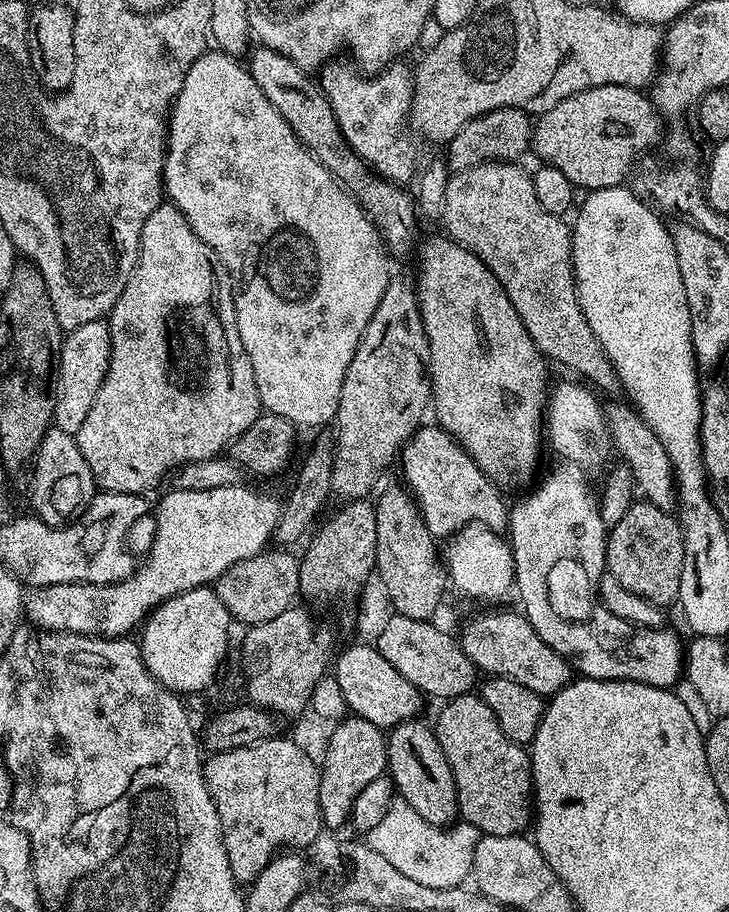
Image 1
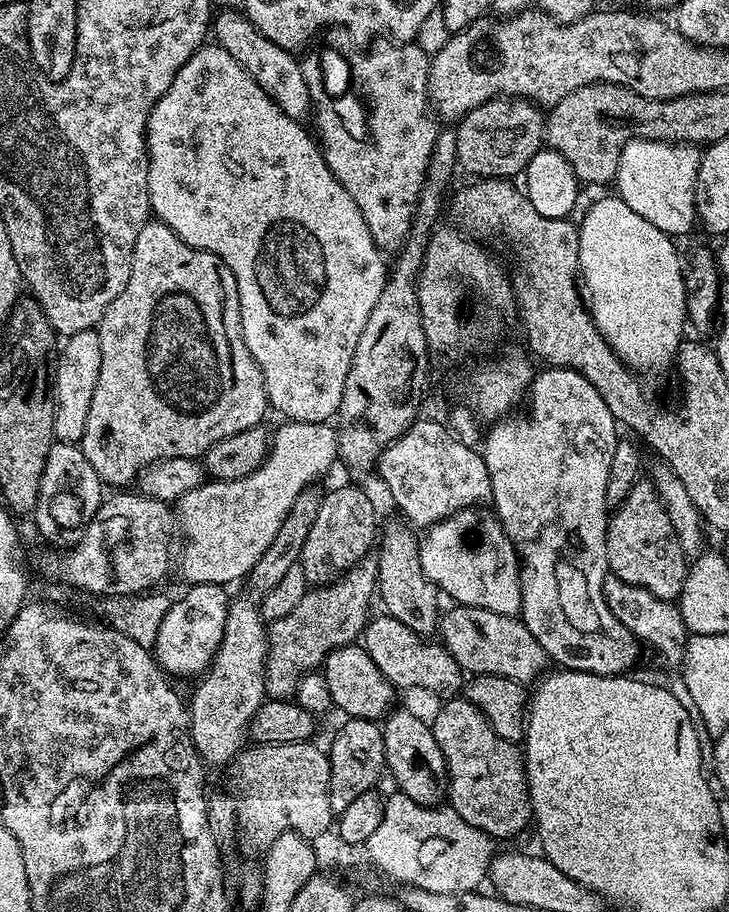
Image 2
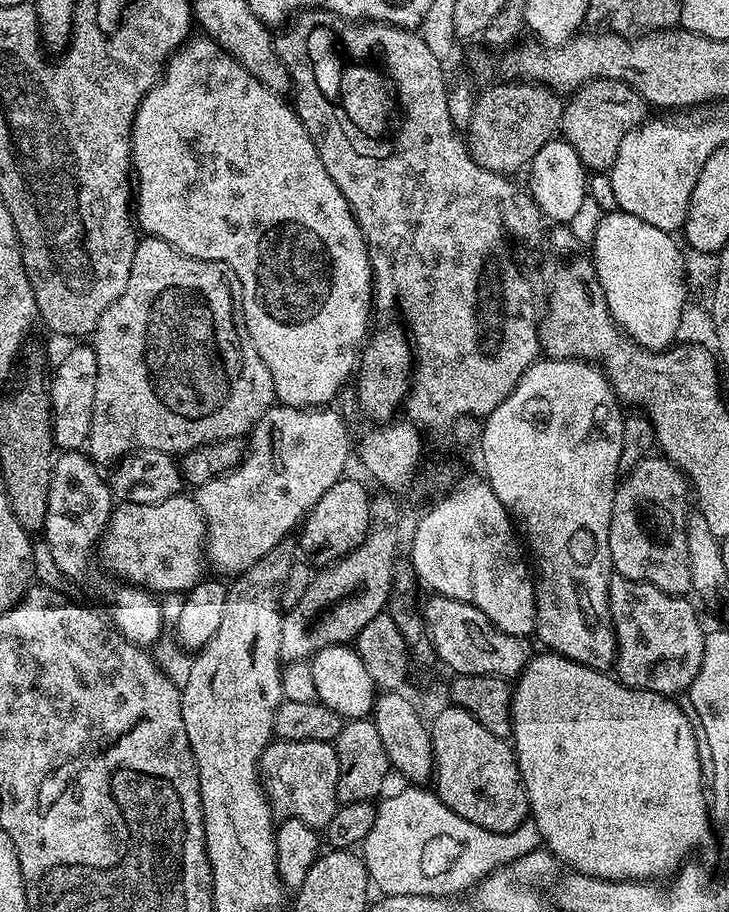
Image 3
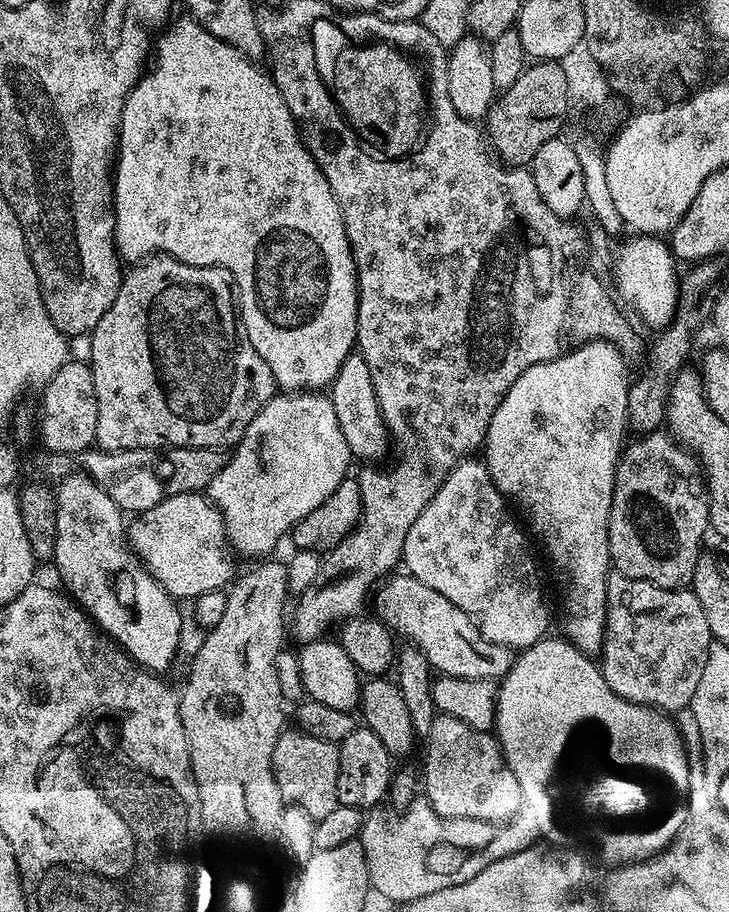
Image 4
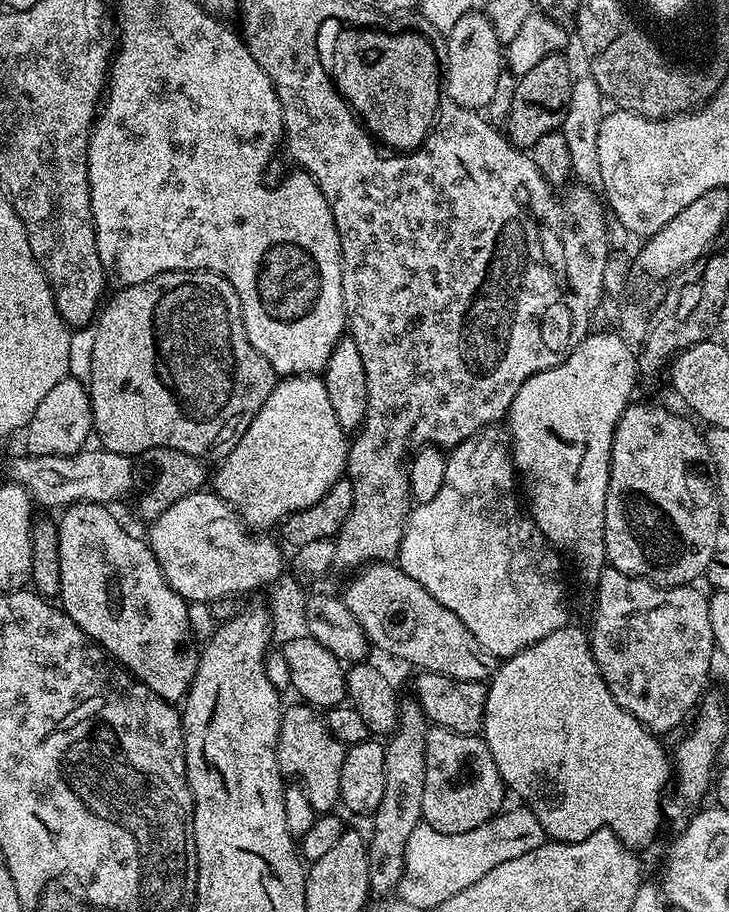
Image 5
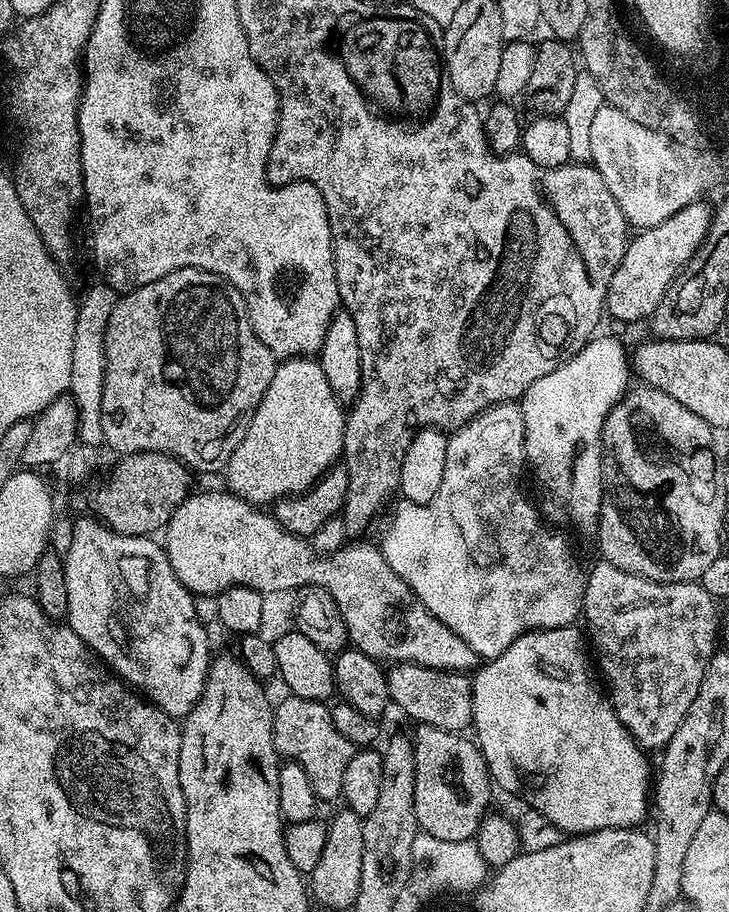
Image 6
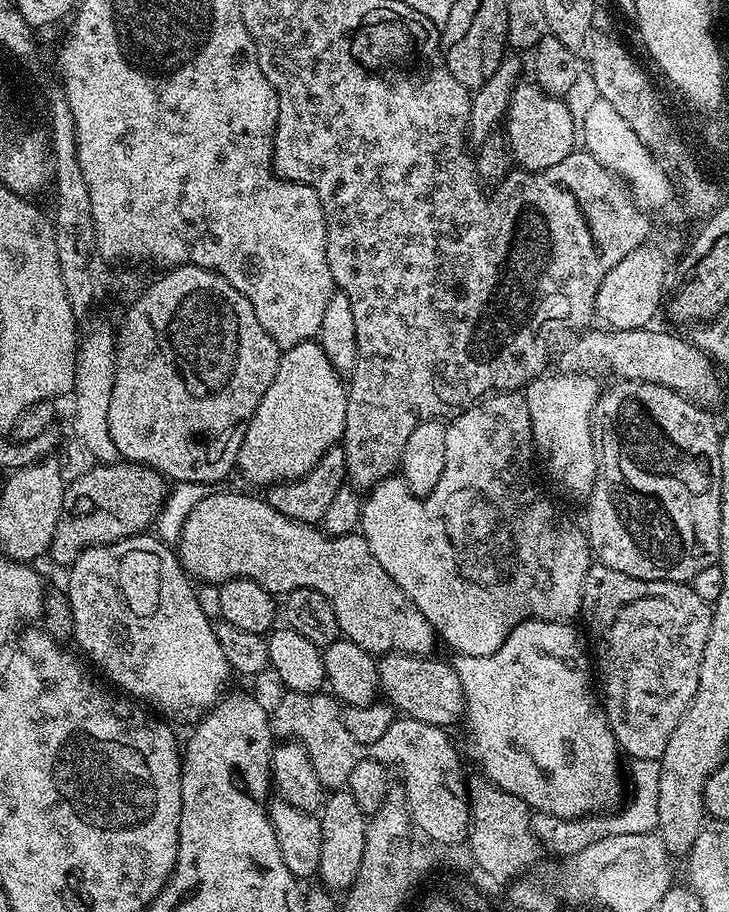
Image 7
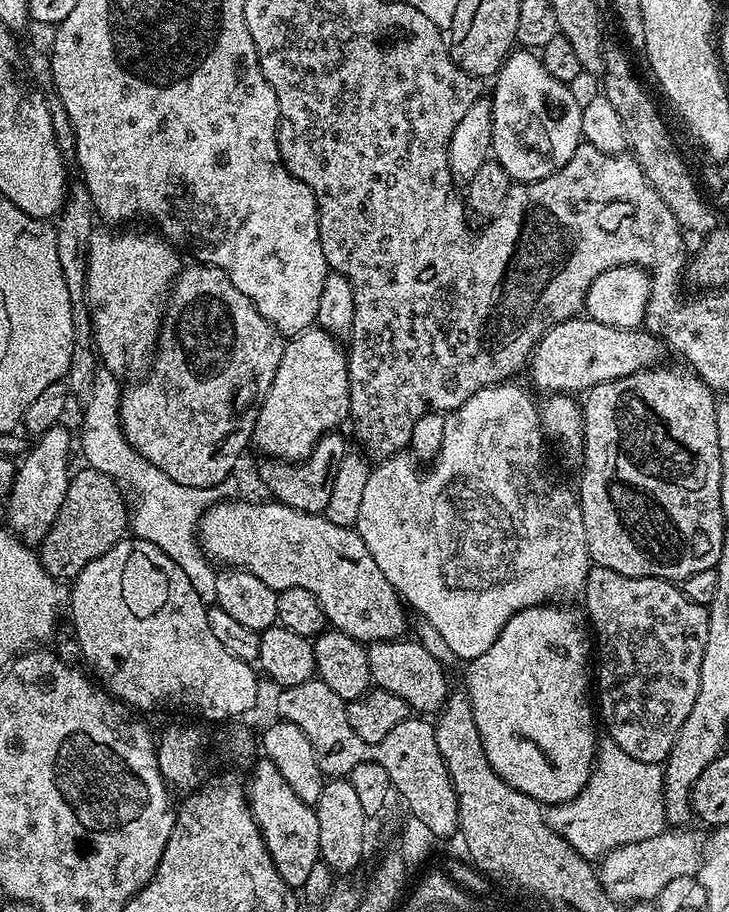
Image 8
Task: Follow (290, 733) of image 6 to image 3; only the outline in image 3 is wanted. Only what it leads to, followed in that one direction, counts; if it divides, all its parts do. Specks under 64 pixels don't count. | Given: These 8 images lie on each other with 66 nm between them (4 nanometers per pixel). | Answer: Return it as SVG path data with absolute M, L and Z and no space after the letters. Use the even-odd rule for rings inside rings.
M281 740L269 743L260 759L260 779L264 795L281 817L295 818L306 826L323 830L338 807L336 783L340 767L332 744L317 740Z

